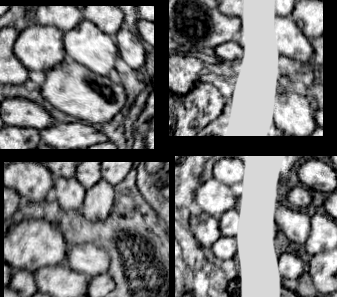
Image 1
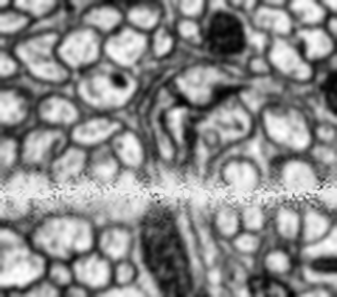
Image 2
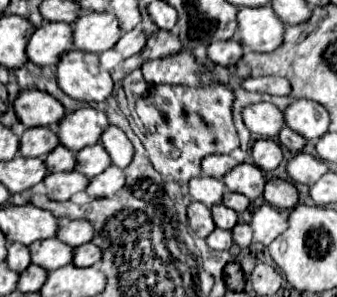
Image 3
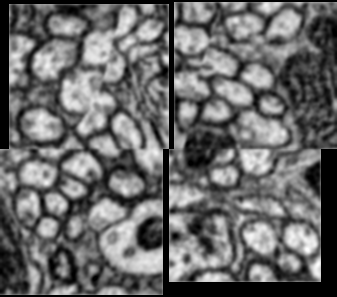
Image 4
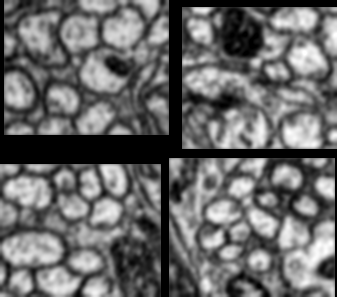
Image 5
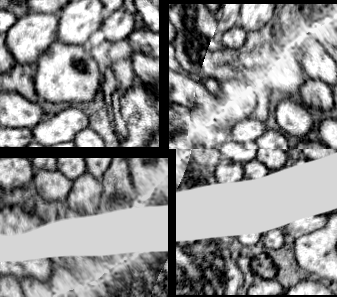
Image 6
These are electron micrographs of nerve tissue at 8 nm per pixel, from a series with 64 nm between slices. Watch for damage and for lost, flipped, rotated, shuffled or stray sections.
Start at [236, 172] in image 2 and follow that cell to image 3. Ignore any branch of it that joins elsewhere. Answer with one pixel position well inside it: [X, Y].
[217, 165]

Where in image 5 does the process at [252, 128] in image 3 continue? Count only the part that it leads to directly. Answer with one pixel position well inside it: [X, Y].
[302, 133]

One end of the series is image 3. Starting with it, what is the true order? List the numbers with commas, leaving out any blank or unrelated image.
3, 4, 6, 5, 1, 2

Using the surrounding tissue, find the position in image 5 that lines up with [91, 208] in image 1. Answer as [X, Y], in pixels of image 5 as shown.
[101, 220]

